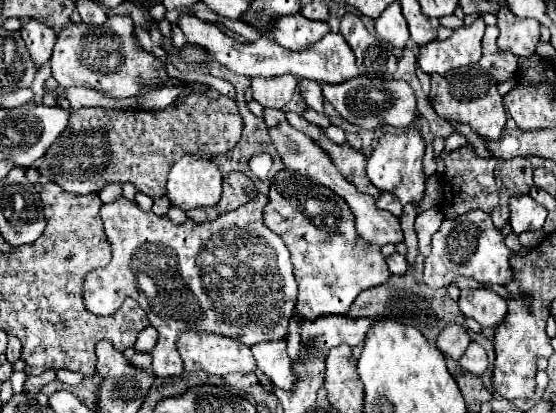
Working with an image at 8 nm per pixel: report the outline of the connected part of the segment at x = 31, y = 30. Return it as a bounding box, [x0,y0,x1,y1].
[21,19,57,67]

